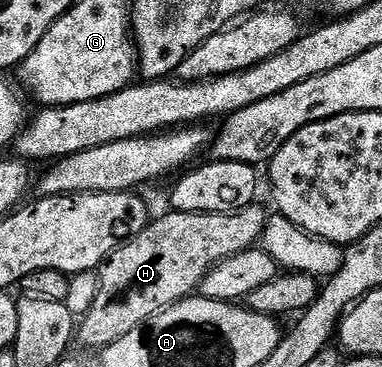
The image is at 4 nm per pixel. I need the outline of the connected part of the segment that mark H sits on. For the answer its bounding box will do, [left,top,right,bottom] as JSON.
[77,203,268,350]

